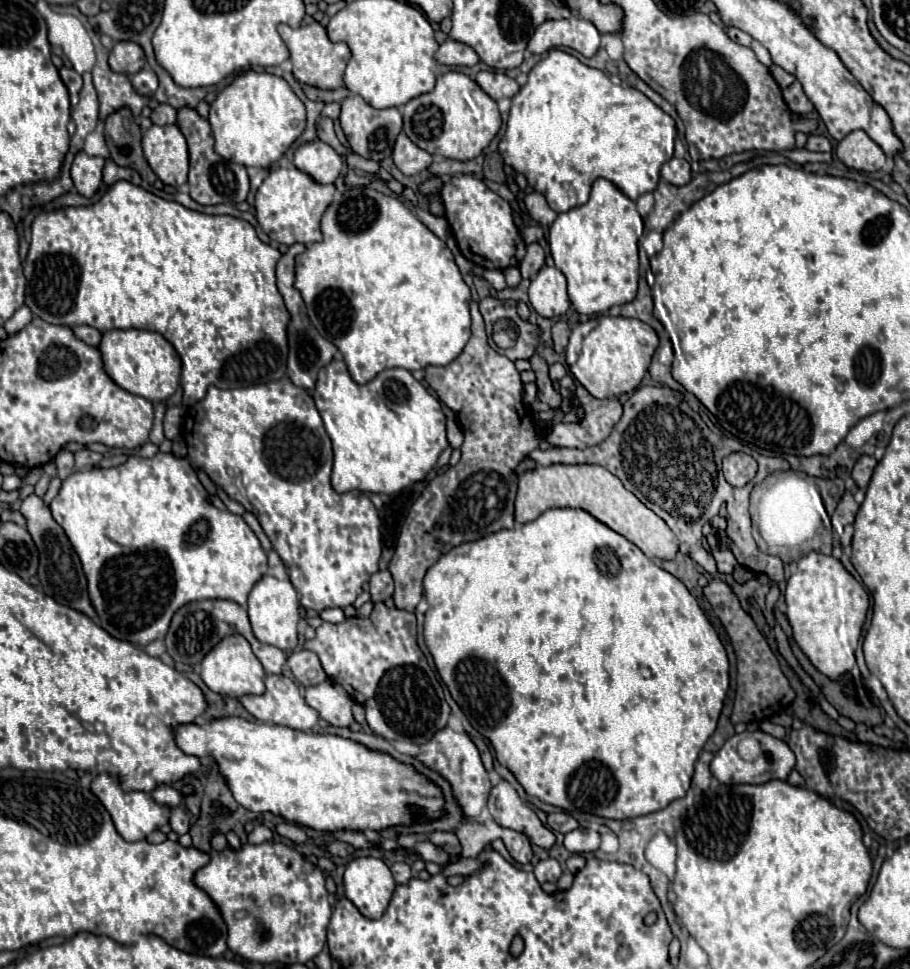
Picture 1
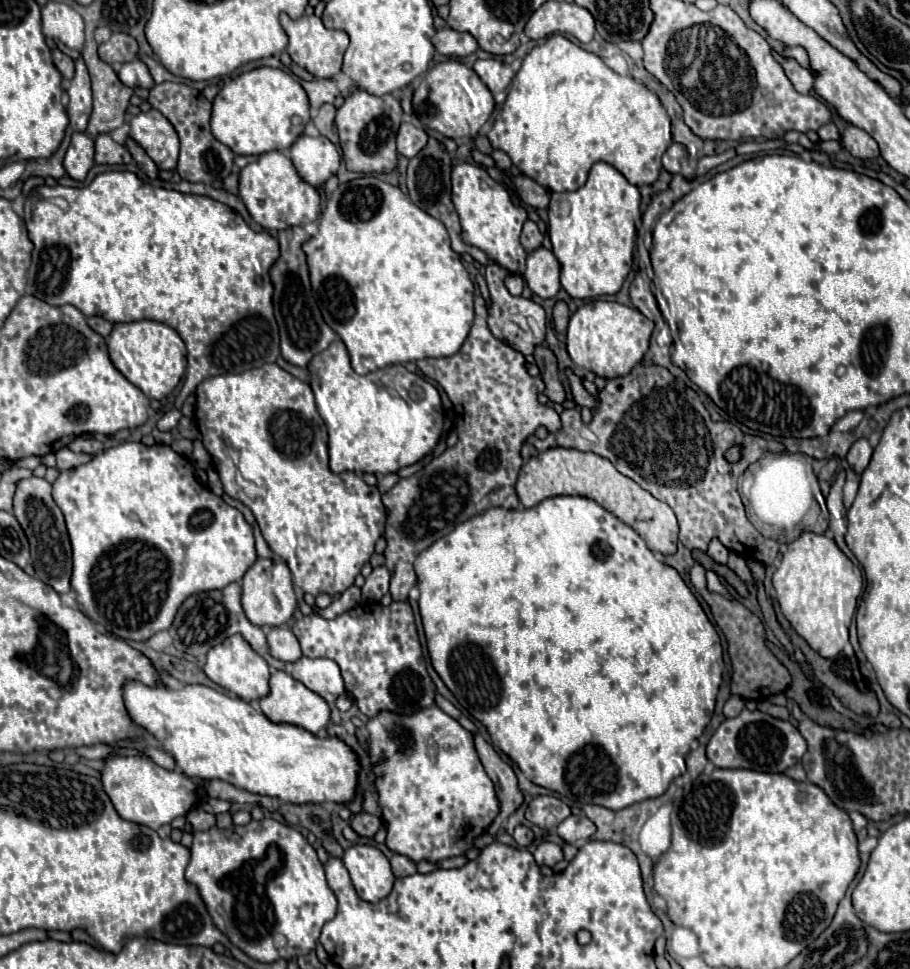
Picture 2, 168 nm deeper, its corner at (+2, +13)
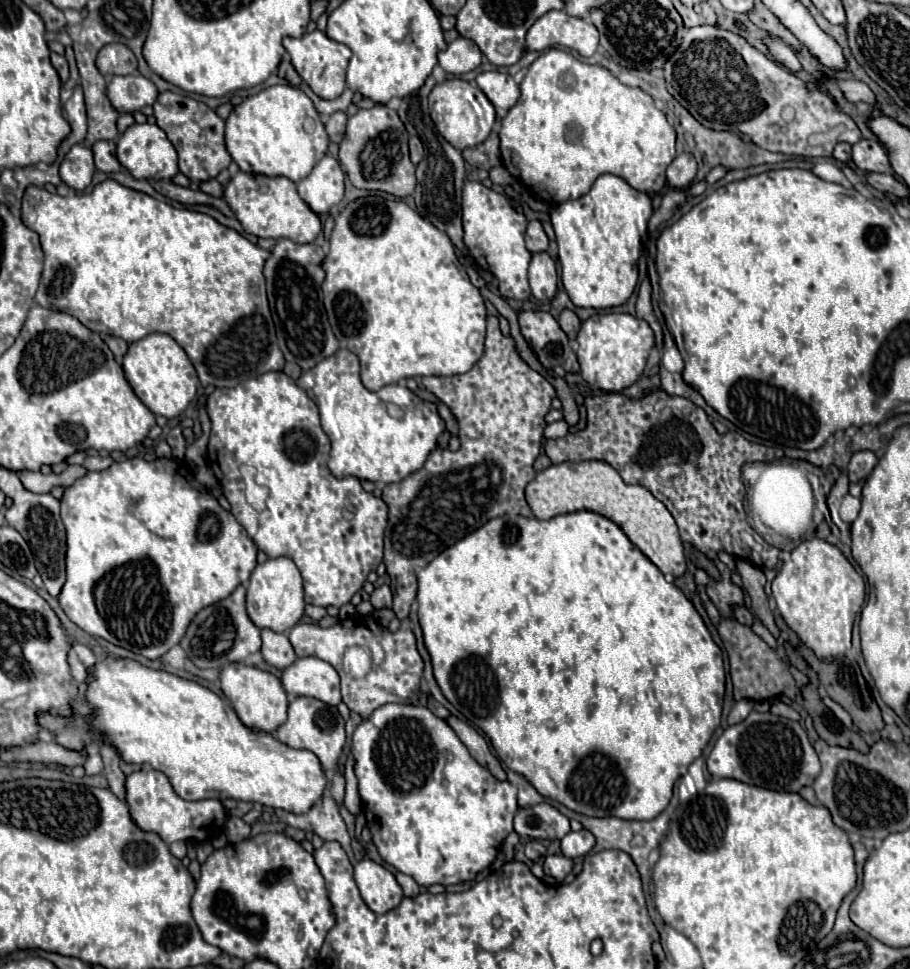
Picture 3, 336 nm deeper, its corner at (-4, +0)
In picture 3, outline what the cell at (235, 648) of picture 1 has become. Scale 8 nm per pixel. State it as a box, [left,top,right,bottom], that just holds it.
[220,663,288,733]

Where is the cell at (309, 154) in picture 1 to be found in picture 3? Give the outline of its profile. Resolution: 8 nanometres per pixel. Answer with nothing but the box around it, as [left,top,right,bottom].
[296,153,346,215]

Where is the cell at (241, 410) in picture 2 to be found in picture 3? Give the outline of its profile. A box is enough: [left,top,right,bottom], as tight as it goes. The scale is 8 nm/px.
[206,371,388,607]

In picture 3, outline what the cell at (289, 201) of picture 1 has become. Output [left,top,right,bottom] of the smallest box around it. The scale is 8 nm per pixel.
[224,171,322,243]

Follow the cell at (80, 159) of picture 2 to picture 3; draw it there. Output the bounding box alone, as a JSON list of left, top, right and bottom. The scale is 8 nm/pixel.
[60,145,94,191]

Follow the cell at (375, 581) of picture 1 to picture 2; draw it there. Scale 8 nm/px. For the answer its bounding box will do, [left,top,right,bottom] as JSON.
[362,566,390,602]

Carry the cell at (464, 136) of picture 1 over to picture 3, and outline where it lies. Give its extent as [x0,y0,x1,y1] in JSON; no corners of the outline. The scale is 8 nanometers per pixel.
[430,79,494,149]

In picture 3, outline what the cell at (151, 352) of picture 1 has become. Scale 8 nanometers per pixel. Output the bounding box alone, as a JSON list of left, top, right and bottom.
[122,333,198,419]

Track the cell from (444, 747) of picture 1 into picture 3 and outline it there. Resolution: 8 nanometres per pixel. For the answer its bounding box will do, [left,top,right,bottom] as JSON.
[352,703,518,885]

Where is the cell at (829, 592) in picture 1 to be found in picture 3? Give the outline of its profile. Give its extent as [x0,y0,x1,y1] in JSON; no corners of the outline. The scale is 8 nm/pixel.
[772,539,864,663]

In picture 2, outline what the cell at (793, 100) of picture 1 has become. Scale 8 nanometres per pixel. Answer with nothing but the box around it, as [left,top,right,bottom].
[772,51,814,94]

